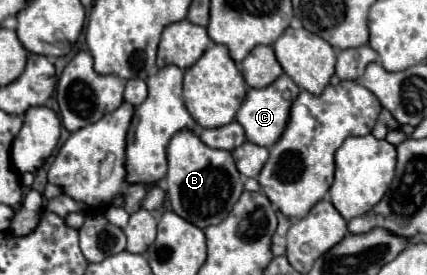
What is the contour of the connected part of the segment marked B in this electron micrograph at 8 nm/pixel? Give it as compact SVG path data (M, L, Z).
M183 130L175 134L167 146L167 196L173 212L197 228L219 224L233 210L235 202L243 194L243 176L235 168L231 152L205 146L197 134Z

